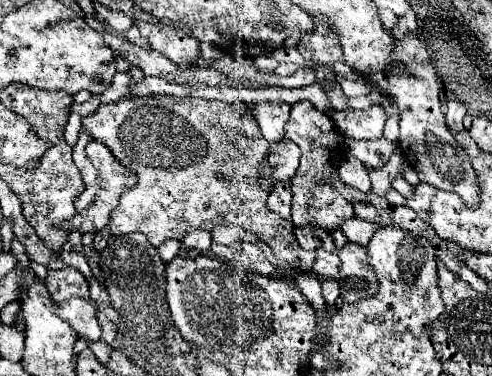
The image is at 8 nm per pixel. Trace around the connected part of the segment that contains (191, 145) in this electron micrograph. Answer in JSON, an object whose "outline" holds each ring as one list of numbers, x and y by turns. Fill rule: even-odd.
{"outline":[[149,95,99,105,95,113,81,119,81,129,93,141,109,147,115,159,139,179,133,189,121,195,117,211,111,213,111,233,125,235,139,231,157,247,165,239,181,241,193,229,211,231,217,225,257,223,261,229,253,233,271,247,277,259,311,269,315,251,303,251,297,245,292,219,283,219,265,207,265,184,273,180,269,157,285,157,285,151,299,151,300,159,299,146,286,137,277,143,265,141,255,121,255,103,231,101,227,97,225,100],[245,117,249,117,249,125,245,125],[235,163,245,165,245,177,239,177]]}

